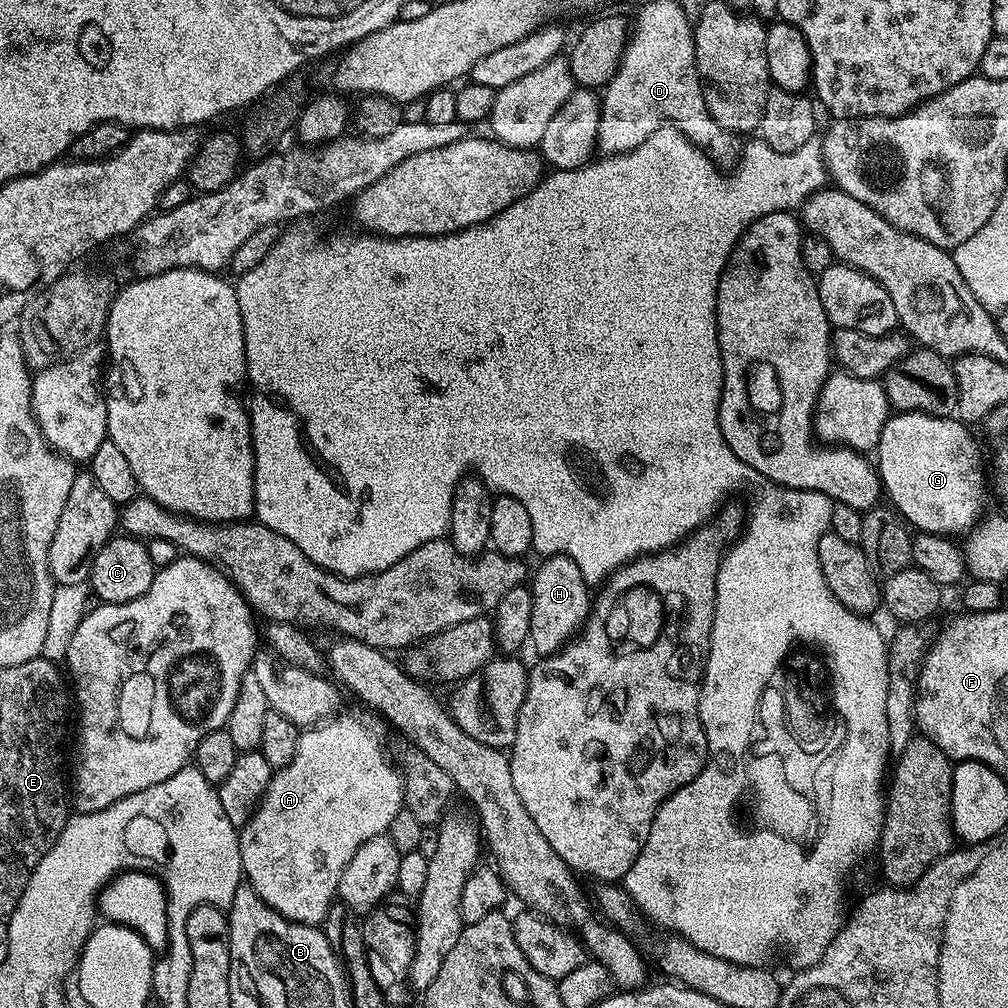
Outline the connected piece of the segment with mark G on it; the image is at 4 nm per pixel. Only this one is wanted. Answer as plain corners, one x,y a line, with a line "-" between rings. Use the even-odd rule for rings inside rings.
921,412
889,415
882,438
874,449
880,483
886,496
892,499
891,507
917,533
929,532
931,536
956,538
959,532
964,534
975,528
981,519
980,511
984,508
984,464
980,461
980,448
968,432
971,432
969,425
952,416
931,416

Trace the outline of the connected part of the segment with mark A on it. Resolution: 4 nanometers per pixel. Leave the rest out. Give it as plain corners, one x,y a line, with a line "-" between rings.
343,712
333,714
327,720
305,727
301,731
298,738
298,750
294,750
294,758
286,767
273,771
272,781
266,786
266,794
260,799
260,805
252,812
252,816
244,823
244,827
239,829
240,857
244,867
243,879
247,887
256,891
258,898
262,898
262,902
266,902
266,906
270,906
278,914
303,924
323,925
324,919
328,916
328,907
337,899
340,879
350,858
354,858
357,850
370,838
385,835
390,822
394,822
394,814
398,814
405,807
404,777
401,776
401,769
397,765
395,768
390,761
384,760
384,732
374,720
376,718
373,715
363,716
360,712

